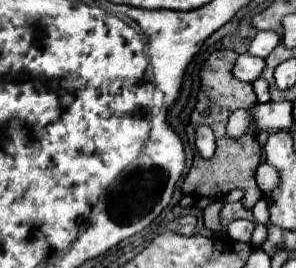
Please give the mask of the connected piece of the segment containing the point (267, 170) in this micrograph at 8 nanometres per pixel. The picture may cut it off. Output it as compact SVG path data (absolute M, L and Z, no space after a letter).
M262 163L262 165L258 167L258 171L256 171L256 181L258 181L258 187L260 187L264 193L268 193L268 191L272 191L272 189L276 187L276 183L278 183L278 173L276 173L276 169L274 169L272 165Z

